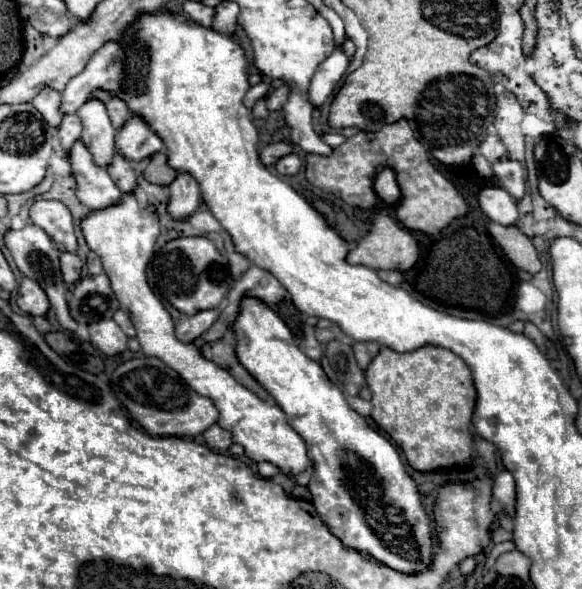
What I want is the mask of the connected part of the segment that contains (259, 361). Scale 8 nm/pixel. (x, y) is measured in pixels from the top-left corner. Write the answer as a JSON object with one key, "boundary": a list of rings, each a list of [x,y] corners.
{"boundary":[[[243,300],[243,308],[239,308],[239,320],[235,320],[235,324],[233,324],[231,328],[233,328],[233,334],[235,334],[235,352],[237,352],[239,362],[241,362],[241,364],[247,368],[247,372],[275,398],[277,406],[287,414],[287,422],[291,424],[291,428],[293,428],[293,430],[305,440],[305,444],[307,444],[307,454],[309,454],[309,458],[311,458],[311,462],[313,462],[313,478],[311,478],[311,482],[309,482],[309,492],[311,492],[311,496],[313,496],[313,506],[315,506],[315,510],[319,512],[321,520],[327,524],[327,528],[329,528],[345,546],[355,548],[355,550],[363,550],[363,552],[367,552],[369,556],[373,556],[375,560],[383,562],[385,566],[389,566],[389,568],[393,568],[393,570],[399,570],[399,572],[421,572],[421,570],[425,570],[425,568],[431,564],[431,526],[429,526],[429,516],[427,516],[427,512],[425,512],[425,508],[423,508],[423,504],[421,504],[419,490],[417,490],[413,478],[405,472],[405,466],[403,466],[403,462],[401,462],[401,456],[399,456],[397,448],[395,448],[383,434],[379,434],[379,430],[373,430],[373,428],[369,426],[369,422],[367,422],[363,416],[359,416],[359,414],[347,404],[347,398],[345,398],[345,394],[341,392],[341,388],[337,388],[337,386],[325,376],[325,372],[323,372],[323,368],[319,366],[319,362],[307,358],[307,356],[297,348],[297,344],[293,342],[291,330],[285,326],[285,322],[279,318],[277,312],[273,312],[271,308],[267,308],[267,304],[259,304],[259,300]]]}

